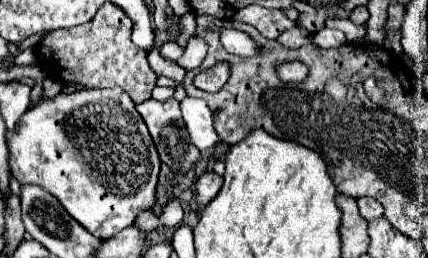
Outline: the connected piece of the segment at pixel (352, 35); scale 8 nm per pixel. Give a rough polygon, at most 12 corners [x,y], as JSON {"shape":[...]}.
{"shape":[[333,18],[325,22],[329,28],[341,30],[347,42],[359,42],[365,26],[357,26],[351,20]]}

